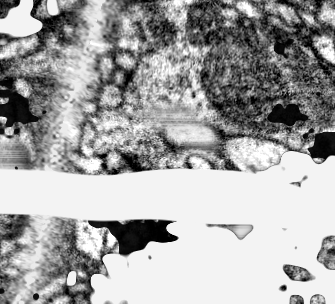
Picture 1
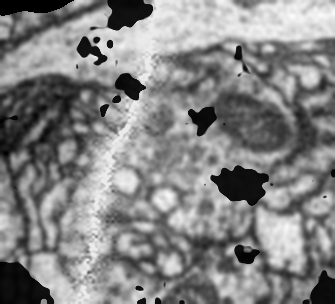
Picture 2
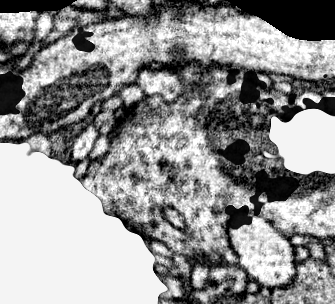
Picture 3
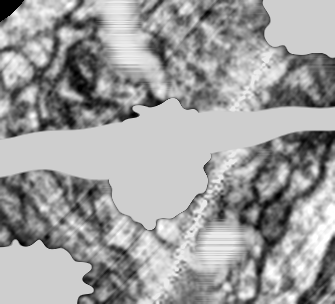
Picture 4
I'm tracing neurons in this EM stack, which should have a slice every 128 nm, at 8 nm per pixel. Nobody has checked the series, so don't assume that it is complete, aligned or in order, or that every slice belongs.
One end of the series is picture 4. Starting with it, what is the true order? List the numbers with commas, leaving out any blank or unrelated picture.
4, 1, 3, 2

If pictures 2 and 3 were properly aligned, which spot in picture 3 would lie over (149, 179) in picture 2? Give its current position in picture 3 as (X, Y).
(153, 198)

